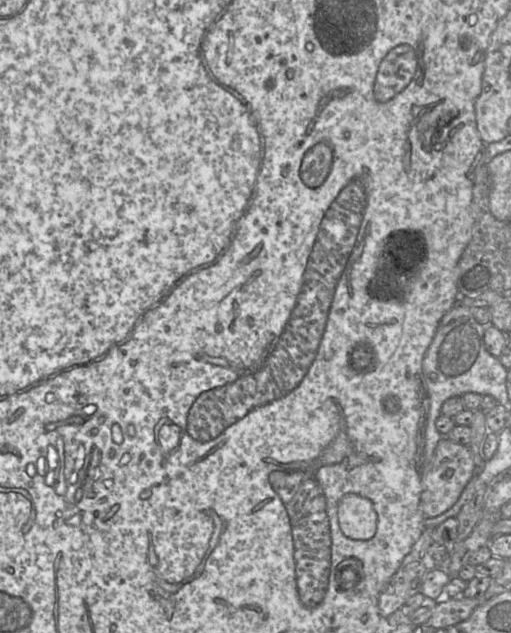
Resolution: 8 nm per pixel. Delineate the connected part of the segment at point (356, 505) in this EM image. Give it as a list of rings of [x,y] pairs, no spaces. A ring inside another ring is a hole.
[[[356,494],[345,495],[338,507],[338,525],[341,533],[358,539],[371,539],[377,529],[377,515],[372,502]]]

